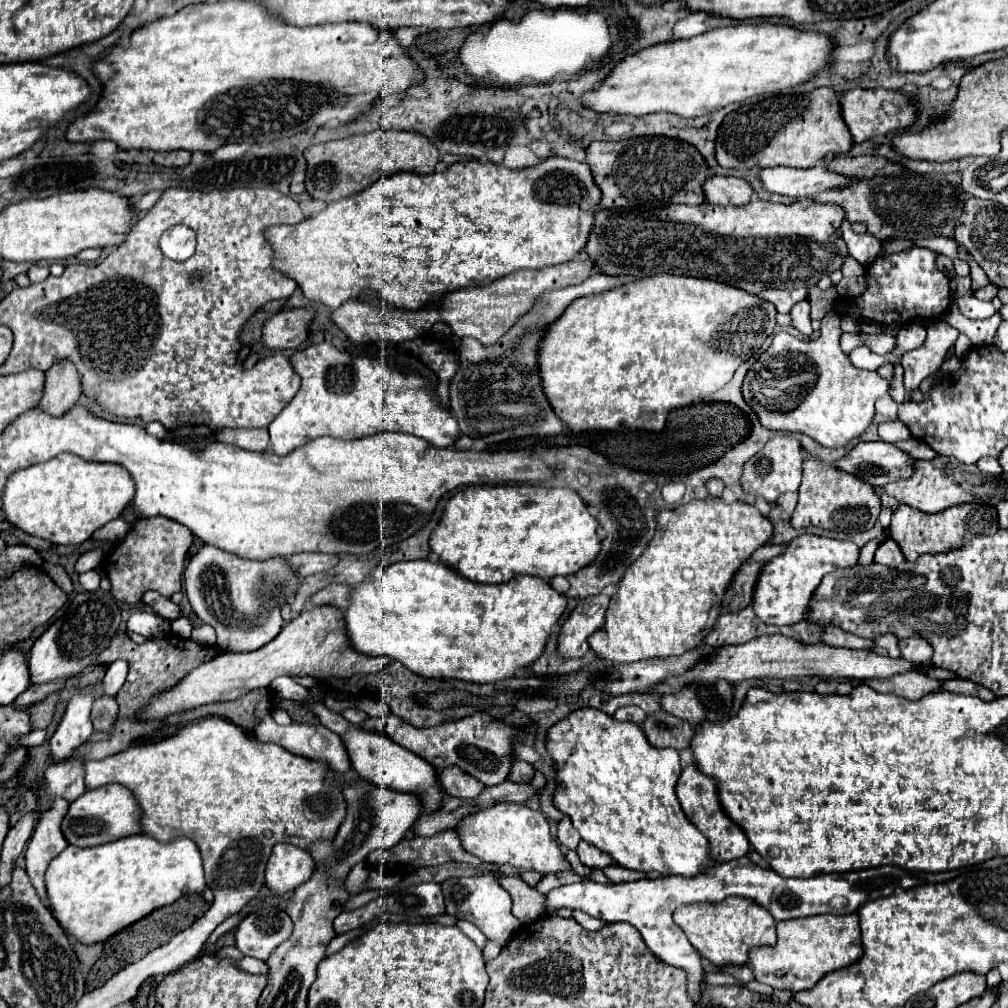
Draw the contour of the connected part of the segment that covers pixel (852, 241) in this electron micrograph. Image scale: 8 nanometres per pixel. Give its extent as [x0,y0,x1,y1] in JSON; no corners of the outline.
[841,223,881,267]

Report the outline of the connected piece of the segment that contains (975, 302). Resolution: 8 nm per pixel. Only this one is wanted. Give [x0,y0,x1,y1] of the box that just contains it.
[957,295,995,319]

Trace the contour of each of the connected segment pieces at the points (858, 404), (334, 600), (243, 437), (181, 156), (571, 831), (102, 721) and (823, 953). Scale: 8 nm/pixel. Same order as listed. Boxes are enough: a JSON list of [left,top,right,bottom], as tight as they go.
[[743,311,889,447],[309,583,351,611],[215,429,269,451],[151,151,191,167],[557,817,581,849],[91,695,119,731],[749,913,861,991]]

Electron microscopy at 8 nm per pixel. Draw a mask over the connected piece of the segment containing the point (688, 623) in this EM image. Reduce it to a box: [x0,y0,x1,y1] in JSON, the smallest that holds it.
[589,499,773,663]

